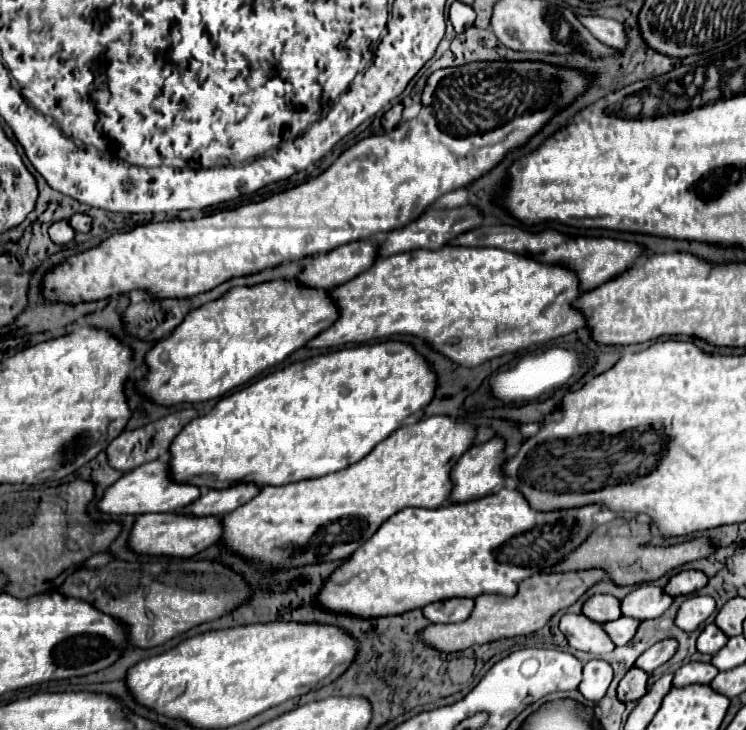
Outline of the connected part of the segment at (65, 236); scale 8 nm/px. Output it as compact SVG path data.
M68 220L54 222L54 224L50 226L50 238L52 238L52 242L56 242L56 244L68 244L68 242L74 238L74 230L70 228Z

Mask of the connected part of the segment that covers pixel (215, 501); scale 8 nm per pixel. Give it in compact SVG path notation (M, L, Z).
M236 484L226 490L204 490L198 500L192 502L192 506L184 506L184 510L178 510L186 516L224 516L238 506L252 500L260 488L256 484Z

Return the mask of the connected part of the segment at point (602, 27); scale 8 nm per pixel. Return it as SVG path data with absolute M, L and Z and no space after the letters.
M586 16L580 18L580 22L604 44L616 48L616 50L626 50L628 46L628 38L626 38L626 30L620 22L616 20L606 20L606 18L596 18L596 16Z

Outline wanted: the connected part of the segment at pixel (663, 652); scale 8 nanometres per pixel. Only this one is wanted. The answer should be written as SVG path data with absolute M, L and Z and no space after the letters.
M662 640L662 642L656 642L654 648L648 648L638 660L636 660L636 668L644 670L646 674L650 674L652 670L656 670L658 666L662 666L664 662L668 662L674 652L676 652L676 640Z

